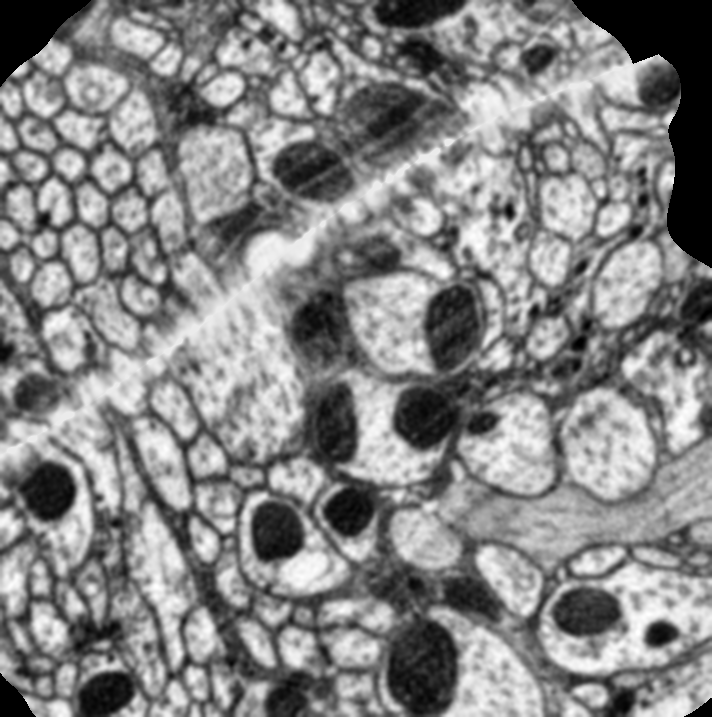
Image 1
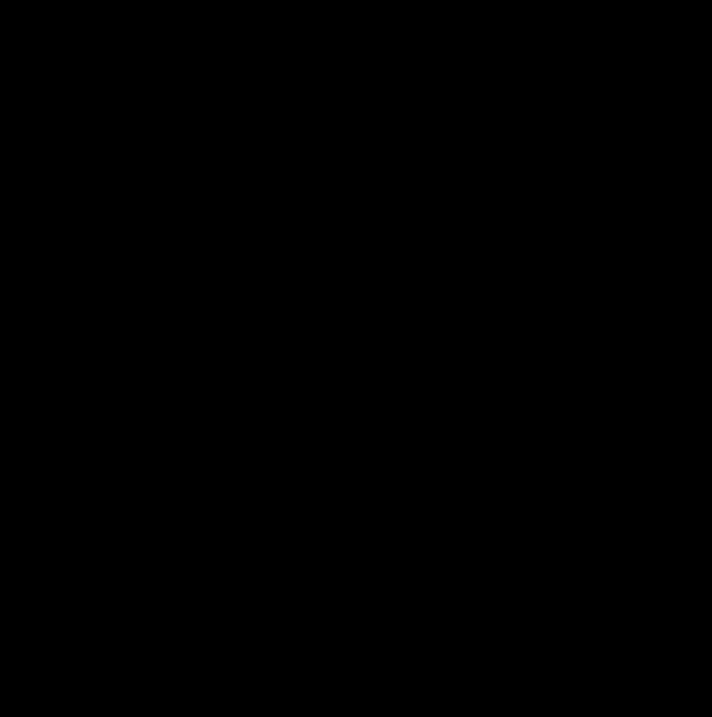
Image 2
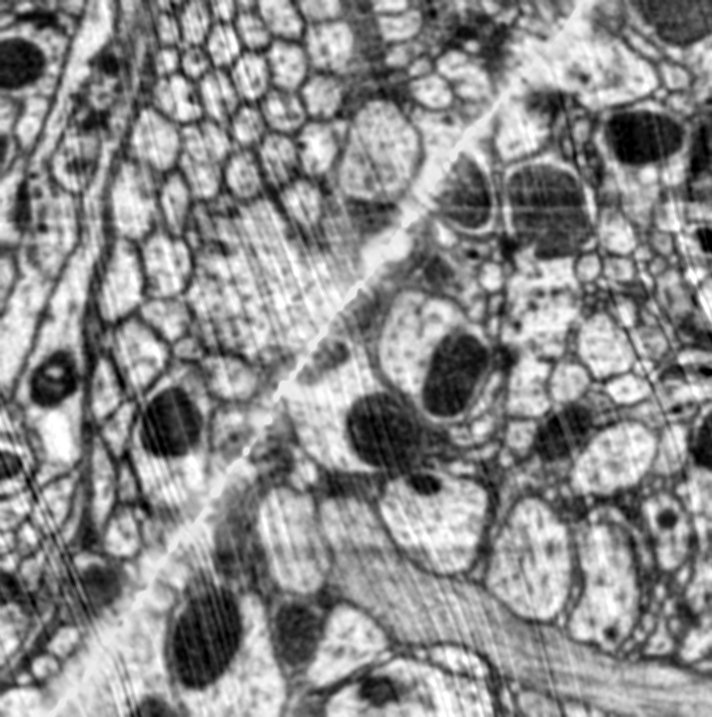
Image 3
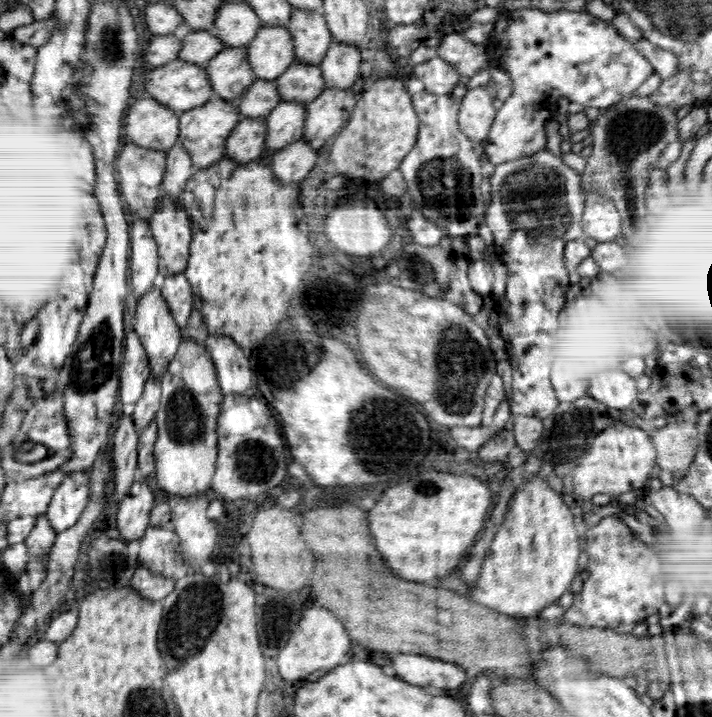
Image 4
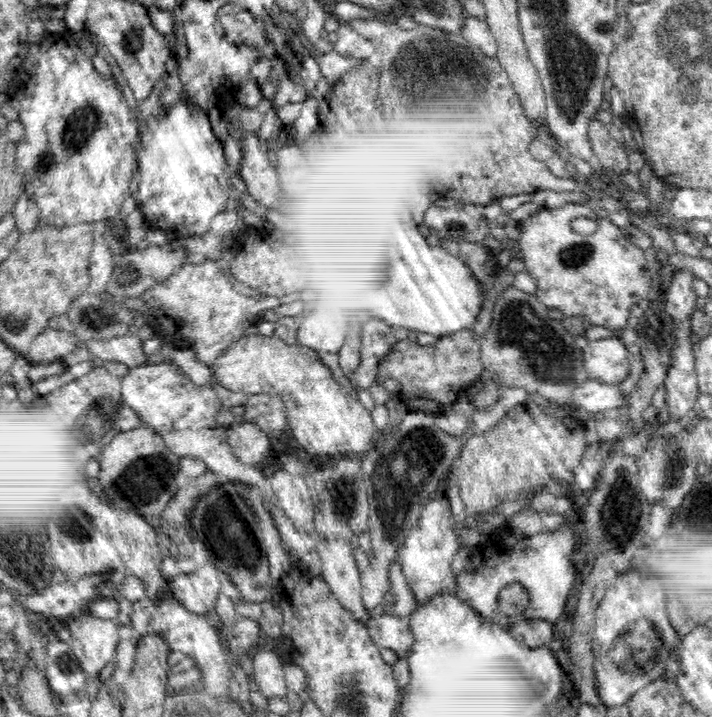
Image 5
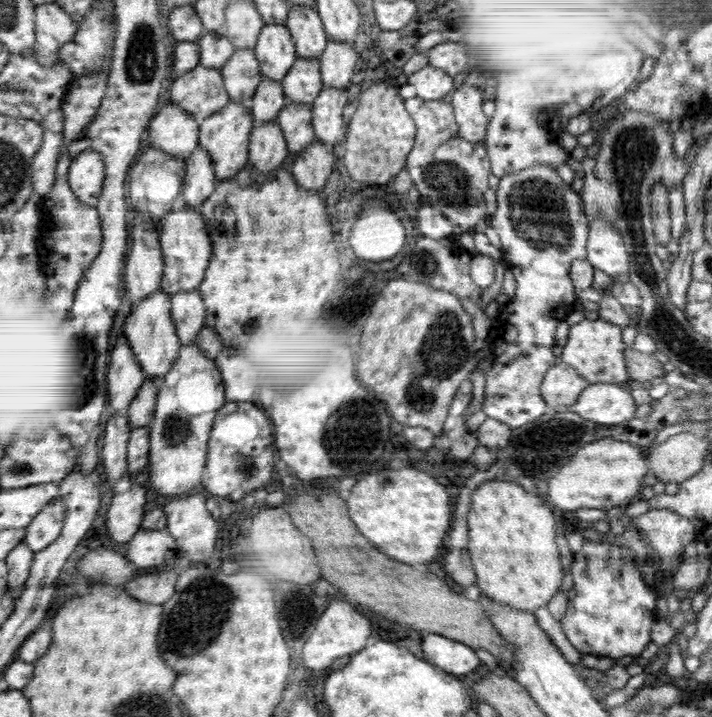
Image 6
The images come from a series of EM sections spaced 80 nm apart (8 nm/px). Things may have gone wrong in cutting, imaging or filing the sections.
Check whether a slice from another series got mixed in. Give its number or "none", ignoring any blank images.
5

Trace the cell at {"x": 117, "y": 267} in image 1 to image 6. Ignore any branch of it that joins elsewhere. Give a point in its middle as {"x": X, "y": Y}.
{"x": 268, "y": 104}

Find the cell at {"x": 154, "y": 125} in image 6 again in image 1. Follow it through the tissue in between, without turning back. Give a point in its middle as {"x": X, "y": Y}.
{"x": 71, "y": 338}

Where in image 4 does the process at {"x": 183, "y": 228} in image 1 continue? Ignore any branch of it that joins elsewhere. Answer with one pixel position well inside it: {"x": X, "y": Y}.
{"x": 326, "y": 112}

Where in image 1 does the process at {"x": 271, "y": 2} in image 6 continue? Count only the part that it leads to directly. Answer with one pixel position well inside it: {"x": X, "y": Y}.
{"x": 72, "y": 163}

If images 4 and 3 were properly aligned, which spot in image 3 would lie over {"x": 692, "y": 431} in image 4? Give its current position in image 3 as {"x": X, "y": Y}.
{"x": 693, "y": 426}

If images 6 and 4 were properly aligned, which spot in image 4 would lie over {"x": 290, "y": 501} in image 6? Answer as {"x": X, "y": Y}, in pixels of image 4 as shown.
{"x": 297, "y": 504}

